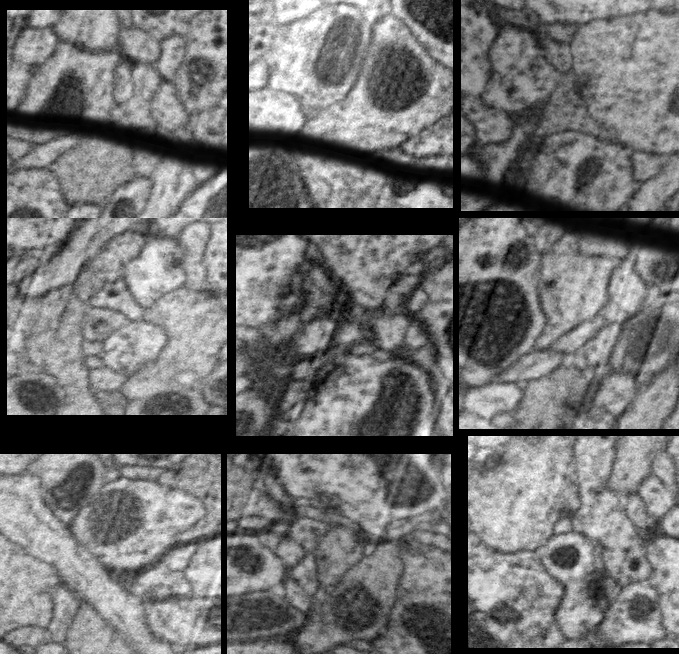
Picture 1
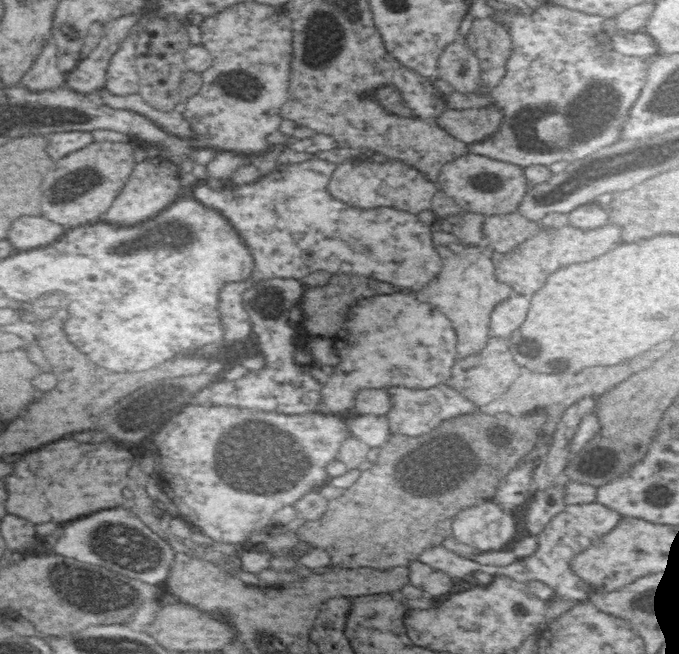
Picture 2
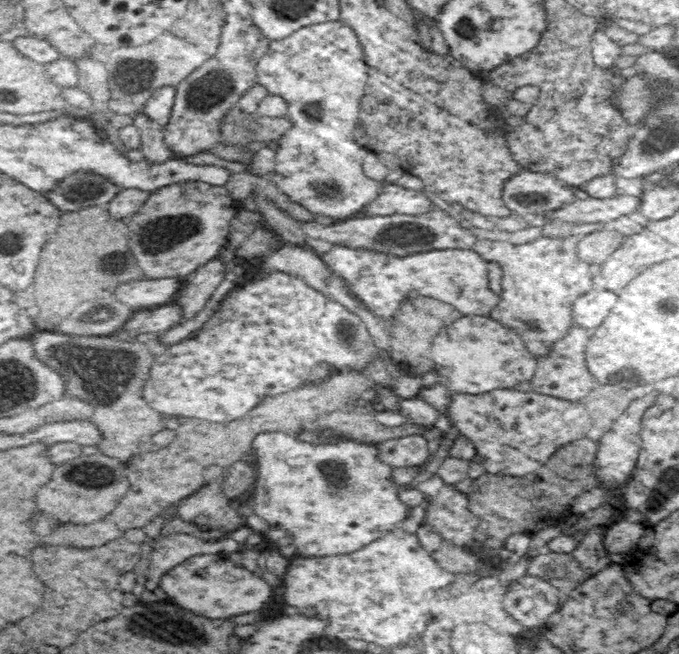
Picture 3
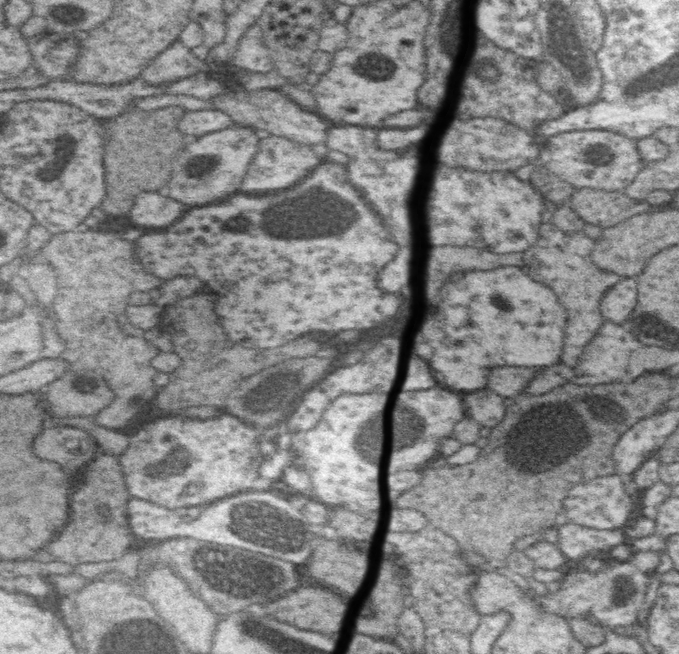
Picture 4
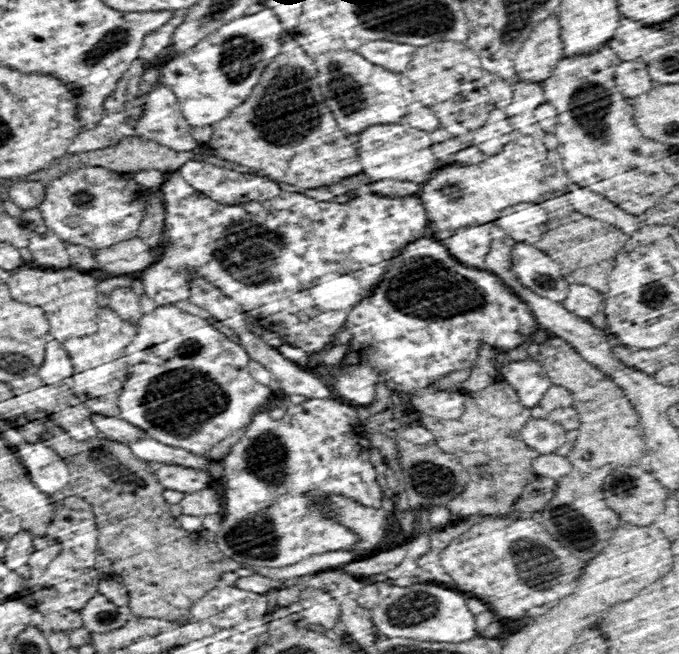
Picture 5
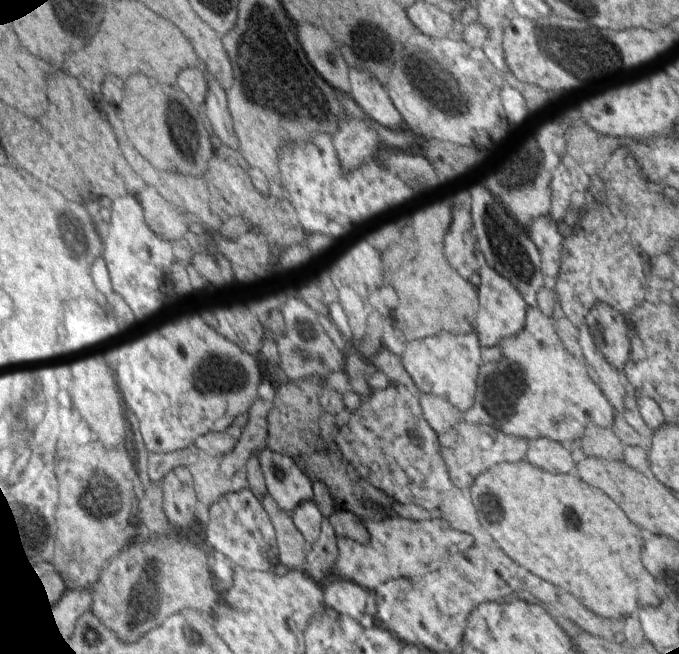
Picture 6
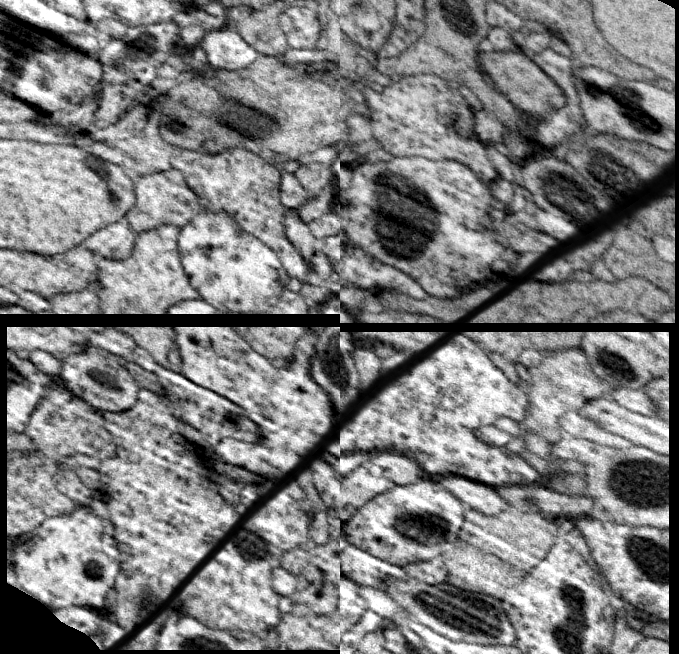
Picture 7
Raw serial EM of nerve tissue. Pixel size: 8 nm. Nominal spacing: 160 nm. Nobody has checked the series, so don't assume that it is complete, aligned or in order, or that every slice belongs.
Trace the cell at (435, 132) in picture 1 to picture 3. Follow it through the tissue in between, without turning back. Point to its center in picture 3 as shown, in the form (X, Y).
(399, 235)

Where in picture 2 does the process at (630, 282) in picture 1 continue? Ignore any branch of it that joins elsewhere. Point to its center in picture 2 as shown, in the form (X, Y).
(510, 313)

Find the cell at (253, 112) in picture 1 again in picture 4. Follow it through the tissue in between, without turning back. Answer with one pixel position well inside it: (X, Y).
(377, 74)

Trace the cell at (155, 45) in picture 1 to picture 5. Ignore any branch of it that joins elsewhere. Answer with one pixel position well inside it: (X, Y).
(542, 50)

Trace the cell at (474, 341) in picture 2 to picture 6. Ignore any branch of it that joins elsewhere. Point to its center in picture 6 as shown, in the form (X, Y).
(538, 390)

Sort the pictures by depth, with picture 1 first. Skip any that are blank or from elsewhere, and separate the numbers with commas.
1, 5, 4, 2, 7, 3, 6

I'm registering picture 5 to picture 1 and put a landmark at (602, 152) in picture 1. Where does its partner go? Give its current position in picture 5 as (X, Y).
(61, 181)

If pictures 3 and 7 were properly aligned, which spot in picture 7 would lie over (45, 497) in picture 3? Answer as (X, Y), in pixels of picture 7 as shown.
(655, 363)

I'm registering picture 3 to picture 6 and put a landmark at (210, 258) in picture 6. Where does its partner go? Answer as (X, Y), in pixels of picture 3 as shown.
(220, 510)

